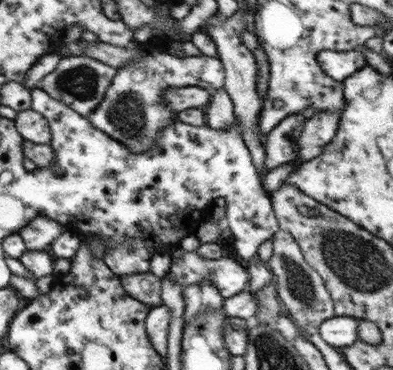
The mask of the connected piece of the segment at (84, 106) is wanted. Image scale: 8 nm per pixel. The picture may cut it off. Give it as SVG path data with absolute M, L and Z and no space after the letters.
M66 56L61 57L56 68L47 74L38 87L47 92L54 100L63 102L80 116L88 116L105 97L106 90L110 86L117 68L112 68L89 56Z

